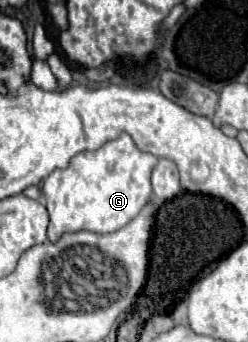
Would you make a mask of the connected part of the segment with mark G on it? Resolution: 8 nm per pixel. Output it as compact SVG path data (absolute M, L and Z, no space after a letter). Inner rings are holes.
M128 134L106 142L96 152L76 154L68 168L54 170L42 182L42 196L50 214L48 240L58 242L62 234L78 230L110 234L126 226L152 196L150 174L156 162L158 158L140 152Z

